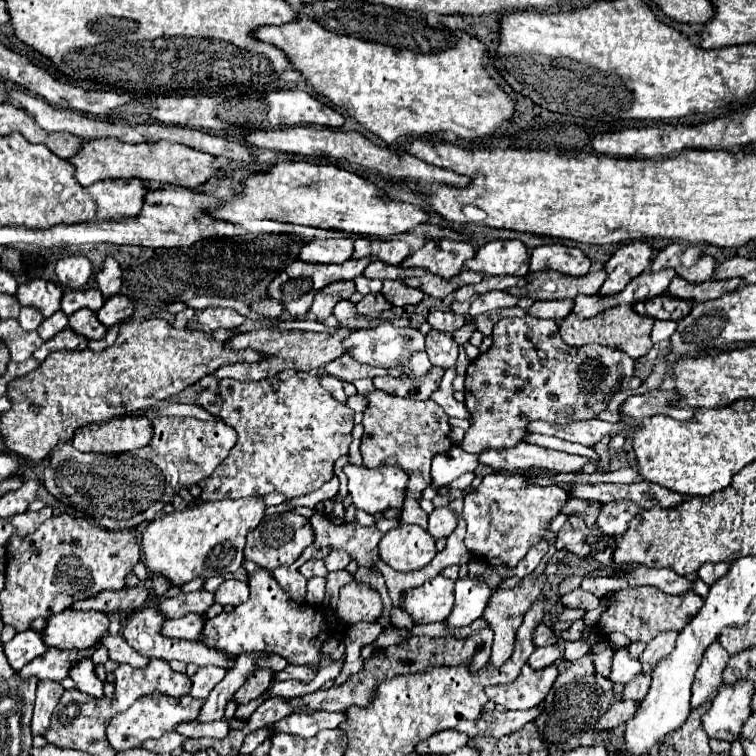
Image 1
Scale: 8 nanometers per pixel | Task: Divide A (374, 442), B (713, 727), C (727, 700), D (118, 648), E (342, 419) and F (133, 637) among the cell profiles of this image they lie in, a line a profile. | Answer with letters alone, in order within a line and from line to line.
A
B C
D
E
F

